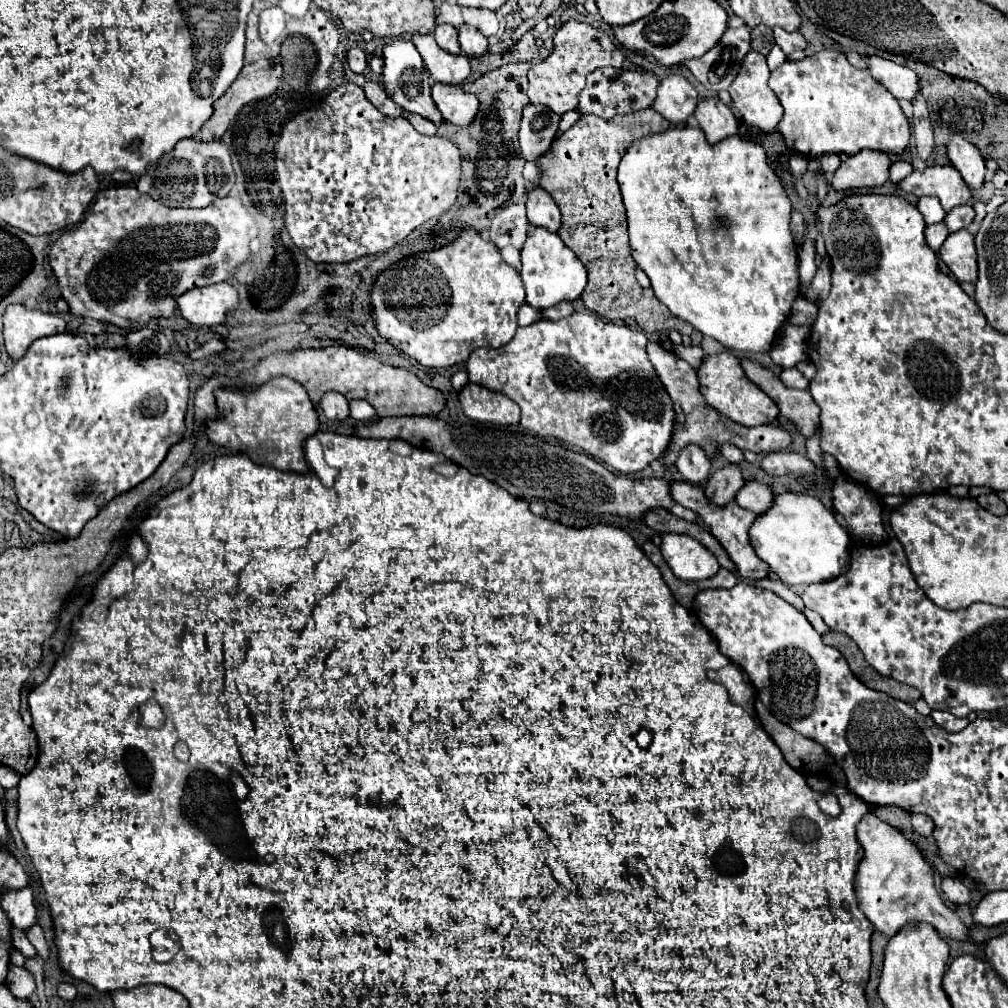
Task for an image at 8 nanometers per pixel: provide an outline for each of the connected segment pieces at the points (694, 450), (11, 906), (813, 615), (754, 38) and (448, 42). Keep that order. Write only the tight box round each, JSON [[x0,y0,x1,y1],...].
[[675,444,711,484],[3,886,37,930],[803,608,829,634],[751,24,775,54],[433,24,461,54]]

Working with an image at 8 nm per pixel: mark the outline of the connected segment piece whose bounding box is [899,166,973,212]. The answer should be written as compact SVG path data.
M927 166L923 172L915 170L899 186L915 196L935 196L941 200L945 212L955 206L969 204L973 194L965 186L961 174L953 166Z

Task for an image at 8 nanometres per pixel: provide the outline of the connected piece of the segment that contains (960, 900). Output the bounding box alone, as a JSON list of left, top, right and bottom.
[941,878,973,904]

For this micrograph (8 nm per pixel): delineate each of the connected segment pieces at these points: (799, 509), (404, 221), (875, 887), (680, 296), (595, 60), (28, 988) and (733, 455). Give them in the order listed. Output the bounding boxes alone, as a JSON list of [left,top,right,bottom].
[[749,494,851,584],[231,84,461,262],[855,812,969,940],[619,126,799,352],[527,20,625,114],[7,966,35,1000],[719,444,743,464]]

